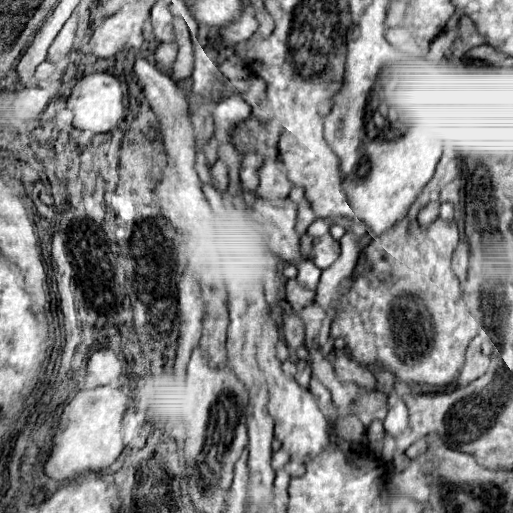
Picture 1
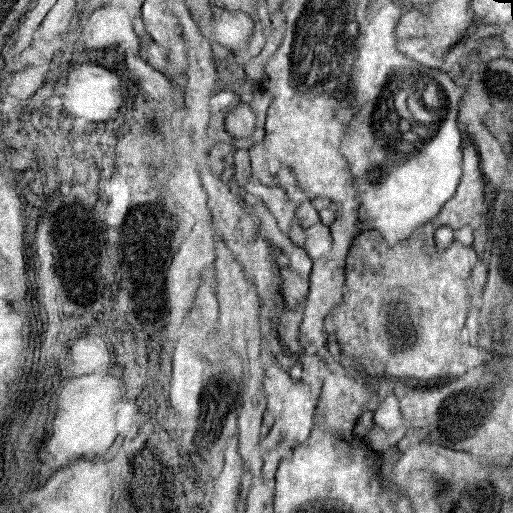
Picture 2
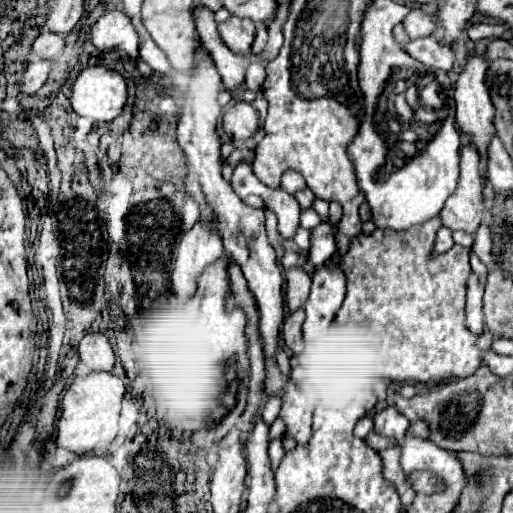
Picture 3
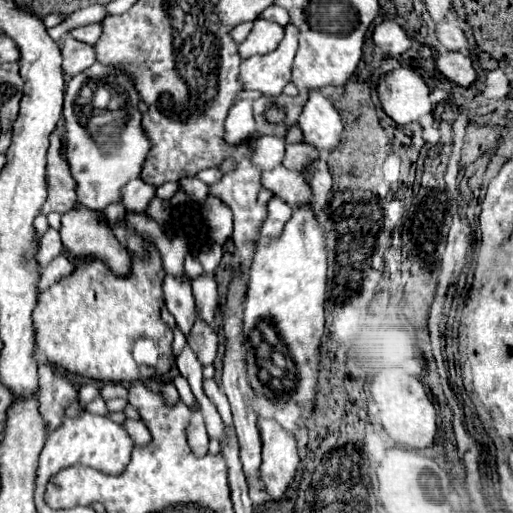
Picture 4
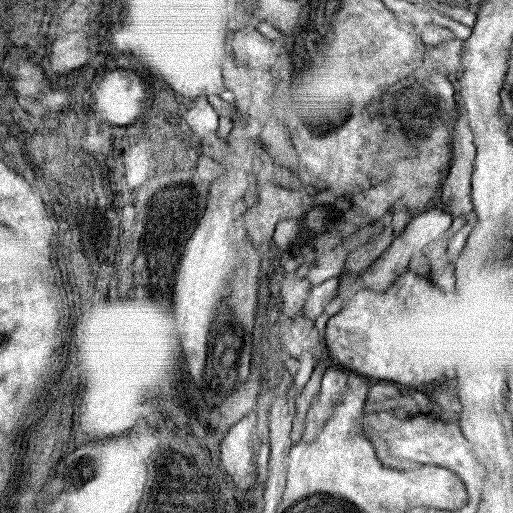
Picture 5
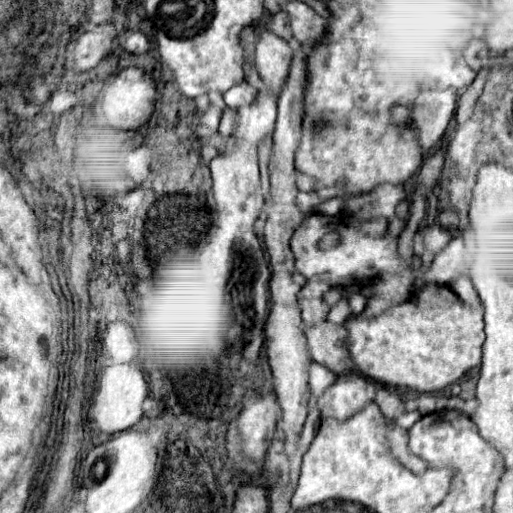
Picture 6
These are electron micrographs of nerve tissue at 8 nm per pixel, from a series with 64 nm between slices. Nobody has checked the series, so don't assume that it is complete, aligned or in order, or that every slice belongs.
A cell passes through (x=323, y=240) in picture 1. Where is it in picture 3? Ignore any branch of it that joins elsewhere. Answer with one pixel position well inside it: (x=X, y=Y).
(x=323, y=244)

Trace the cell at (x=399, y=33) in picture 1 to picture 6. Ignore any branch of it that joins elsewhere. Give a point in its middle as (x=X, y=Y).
(x=477, y=54)

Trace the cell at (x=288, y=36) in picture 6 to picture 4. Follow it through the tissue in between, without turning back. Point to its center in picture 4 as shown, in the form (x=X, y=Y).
(x=239, y=33)

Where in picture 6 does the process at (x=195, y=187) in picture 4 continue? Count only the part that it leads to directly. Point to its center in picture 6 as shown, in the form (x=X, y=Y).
(x=332, y=207)

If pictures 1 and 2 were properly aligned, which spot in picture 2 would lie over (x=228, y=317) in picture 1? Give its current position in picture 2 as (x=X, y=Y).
(x=217, y=308)

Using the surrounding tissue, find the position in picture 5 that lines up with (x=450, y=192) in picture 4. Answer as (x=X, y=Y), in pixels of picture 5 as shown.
(x=74, y=207)

